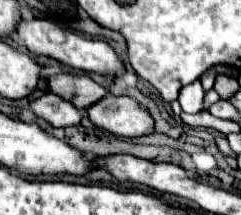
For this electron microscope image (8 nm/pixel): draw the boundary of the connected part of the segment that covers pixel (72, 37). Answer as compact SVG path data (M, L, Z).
M23 20L17 26L17 36L25 42L29 52L33 52L35 56L55 58L57 62L61 62L65 66L71 66L75 70L83 70L87 74L99 74L99 76L107 76L107 78L117 78L125 70L123 60L115 54L115 50L107 42L83 38L83 36L75 34L75 32L63 30L59 24L49 22L49 20Z

